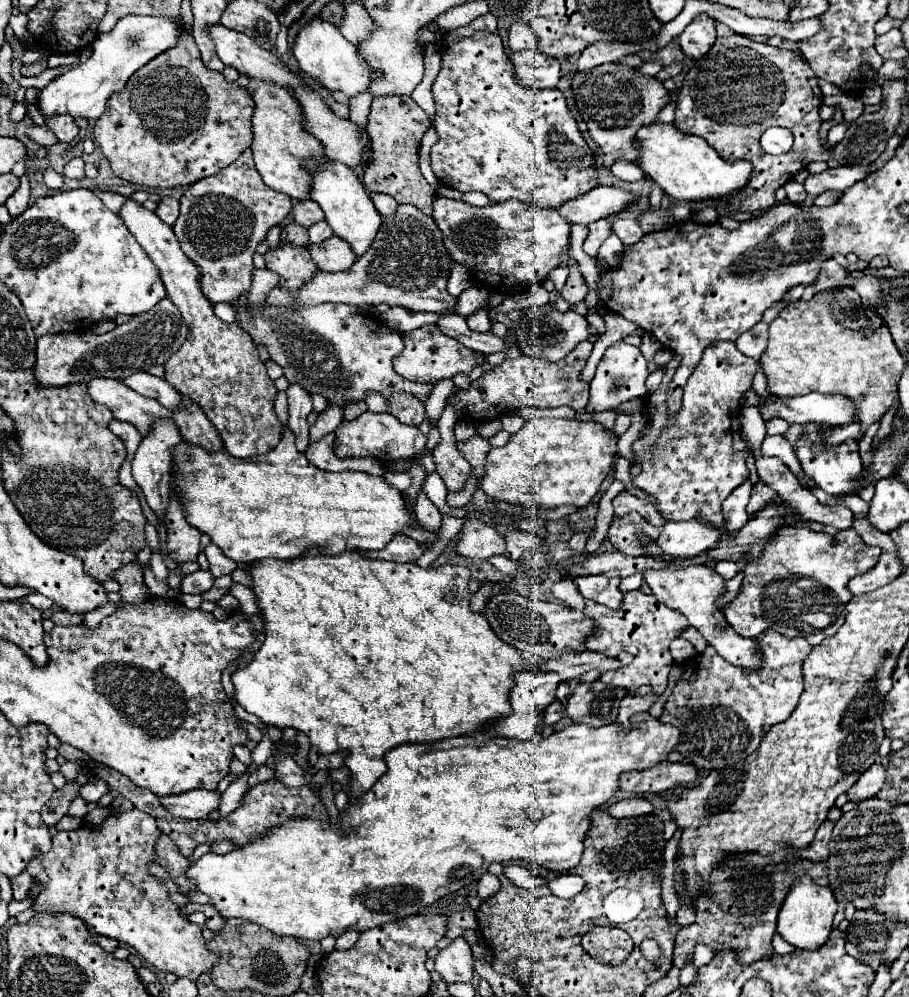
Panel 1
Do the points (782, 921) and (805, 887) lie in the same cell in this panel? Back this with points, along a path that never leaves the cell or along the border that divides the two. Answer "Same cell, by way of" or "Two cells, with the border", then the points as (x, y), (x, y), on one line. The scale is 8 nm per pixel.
Same cell, by way of (795, 904)

